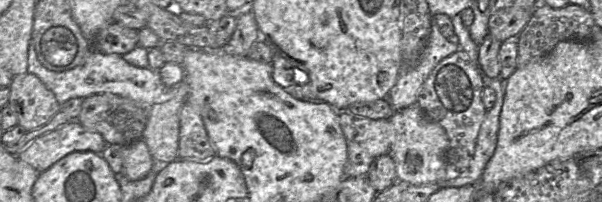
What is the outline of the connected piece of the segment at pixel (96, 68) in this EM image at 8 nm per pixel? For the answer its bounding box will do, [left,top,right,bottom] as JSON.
[27,34,170,119]

